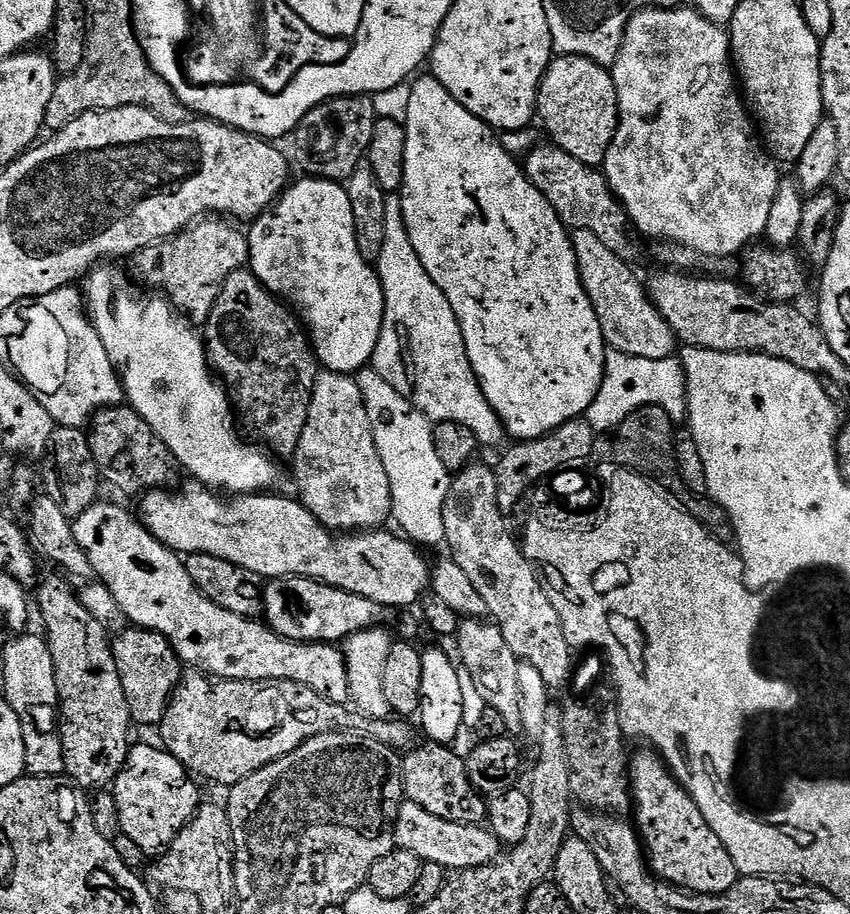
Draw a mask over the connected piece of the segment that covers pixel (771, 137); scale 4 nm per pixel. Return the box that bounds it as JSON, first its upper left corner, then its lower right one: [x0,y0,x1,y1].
[730,2,825,165]

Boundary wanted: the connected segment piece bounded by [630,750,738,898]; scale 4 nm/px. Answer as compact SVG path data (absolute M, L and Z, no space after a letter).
M643 750L631 757L630 760L630 791L634 813L636 812L635 827L638 829L639 839L642 841L643 851L646 853L647 866L661 881L669 880L678 887L688 887L692 892L701 892L704 896L720 898L732 891L738 884L738 873L731 861L730 855L723 848L721 842L711 832L698 806L680 783L668 771L667 764L656 755L655 751Z

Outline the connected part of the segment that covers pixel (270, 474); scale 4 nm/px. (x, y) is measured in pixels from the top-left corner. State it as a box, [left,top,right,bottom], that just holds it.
[87,276,276,494]

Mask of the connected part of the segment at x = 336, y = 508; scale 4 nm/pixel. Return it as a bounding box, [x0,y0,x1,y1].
[294,374,392,534]

